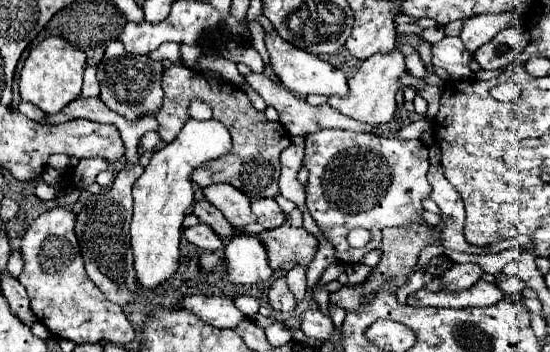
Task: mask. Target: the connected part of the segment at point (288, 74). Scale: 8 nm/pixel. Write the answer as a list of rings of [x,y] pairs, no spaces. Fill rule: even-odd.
[[[275,30],[265,32],[265,46],[269,52],[269,62],[271,62],[271,70],[279,76],[279,80],[297,94],[323,94],[323,96],[345,96],[345,92],[349,92],[347,88],[347,78],[339,68],[333,68],[329,62],[321,60],[319,56],[313,56],[301,48],[295,48],[293,44],[289,44],[287,40],[283,40]]]

